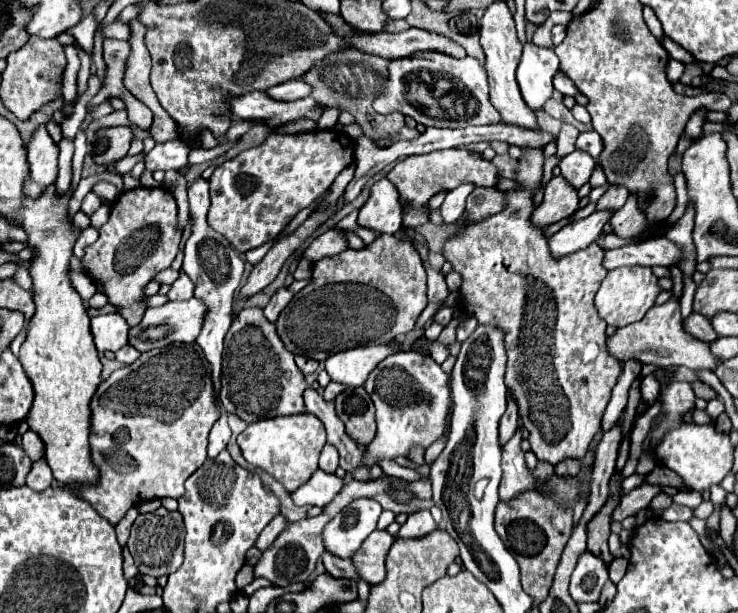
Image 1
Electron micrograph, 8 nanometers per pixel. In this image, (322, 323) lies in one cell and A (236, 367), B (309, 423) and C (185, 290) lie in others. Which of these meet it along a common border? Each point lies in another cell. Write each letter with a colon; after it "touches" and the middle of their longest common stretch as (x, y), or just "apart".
A: touches (282, 341)
B: apart
C: apart

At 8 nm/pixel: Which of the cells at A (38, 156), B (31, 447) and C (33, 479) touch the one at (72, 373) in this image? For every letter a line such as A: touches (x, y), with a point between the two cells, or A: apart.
A: touches (40, 195)
B: touches (41, 439)
C: touches (50, 470)

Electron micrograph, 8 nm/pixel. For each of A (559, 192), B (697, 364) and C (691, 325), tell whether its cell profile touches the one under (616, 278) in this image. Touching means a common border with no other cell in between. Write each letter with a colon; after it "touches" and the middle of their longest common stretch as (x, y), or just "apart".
A: apart
B: touches (637, 320)
C: apart

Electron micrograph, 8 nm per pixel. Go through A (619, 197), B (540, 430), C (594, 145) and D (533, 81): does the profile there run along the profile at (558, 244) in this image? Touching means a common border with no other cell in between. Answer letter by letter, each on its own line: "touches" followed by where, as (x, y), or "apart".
A: touches (604, 210)
B: touches (567, 254)
C: apart
D: apart

